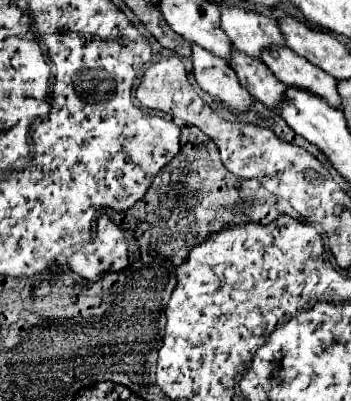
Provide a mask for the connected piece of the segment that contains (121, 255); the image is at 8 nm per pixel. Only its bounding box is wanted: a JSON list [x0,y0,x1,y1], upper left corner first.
[68,218,128,280]

